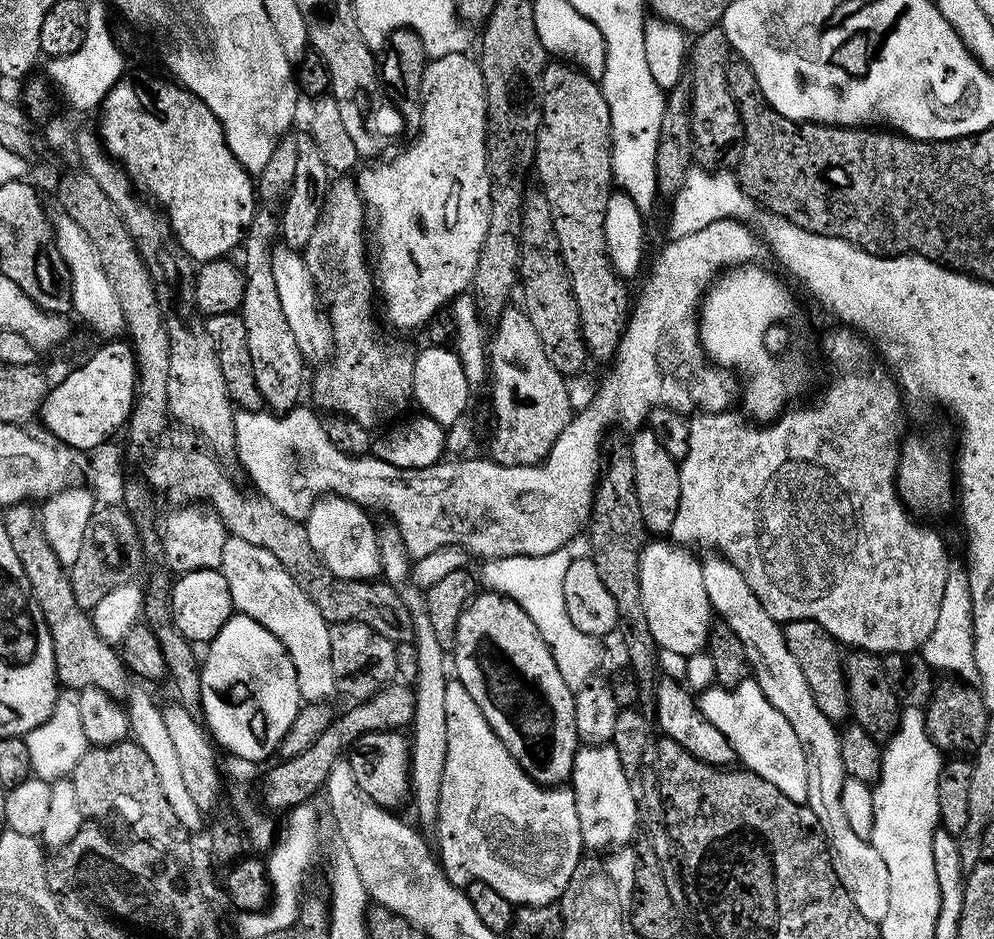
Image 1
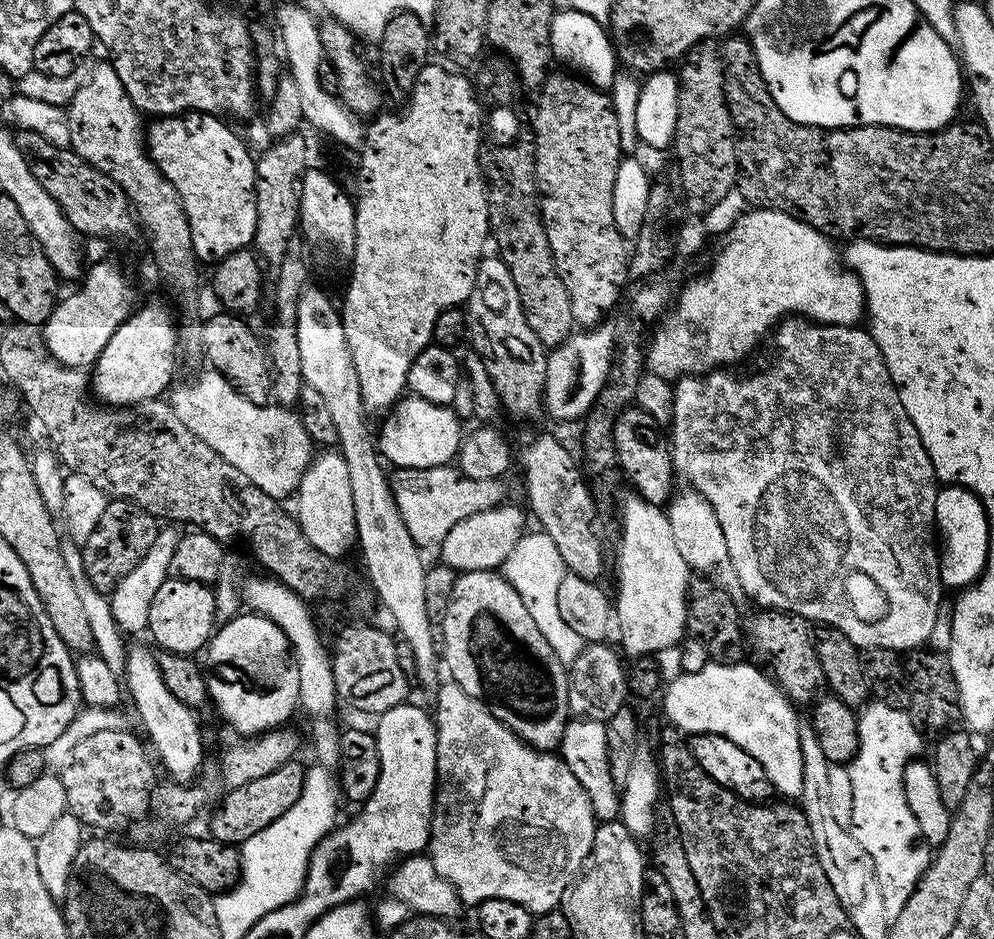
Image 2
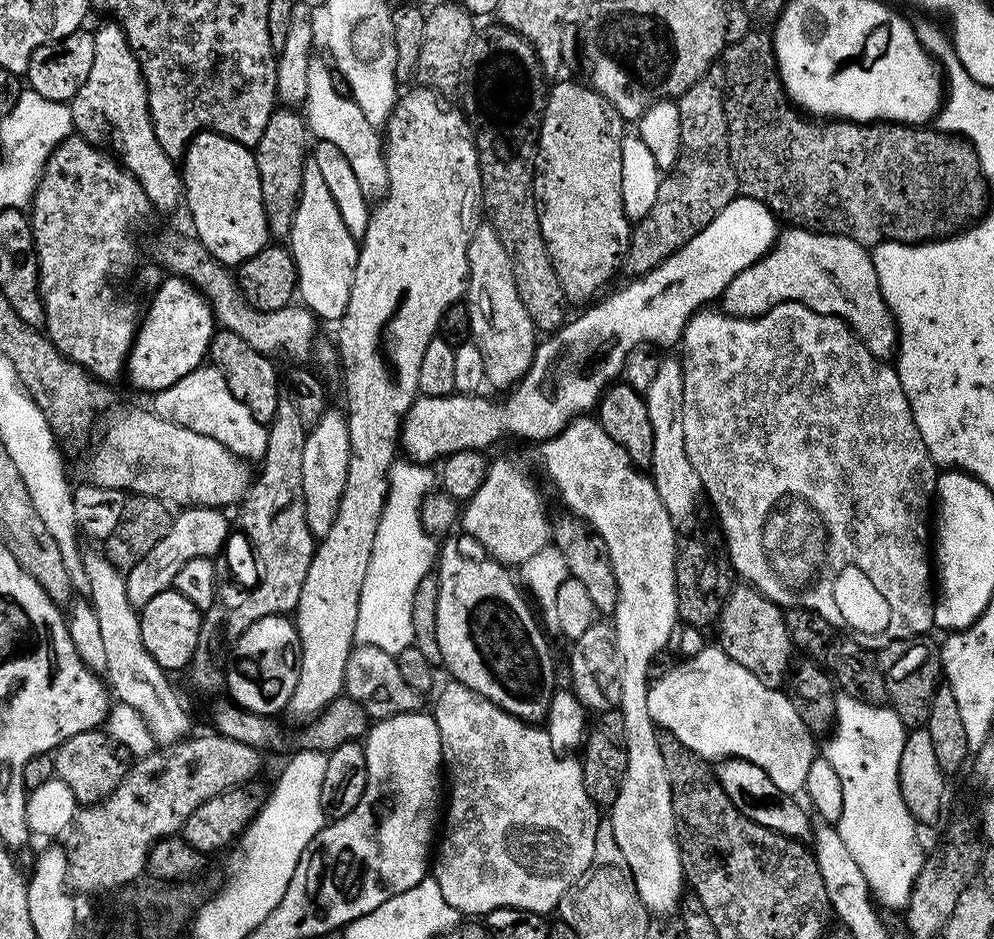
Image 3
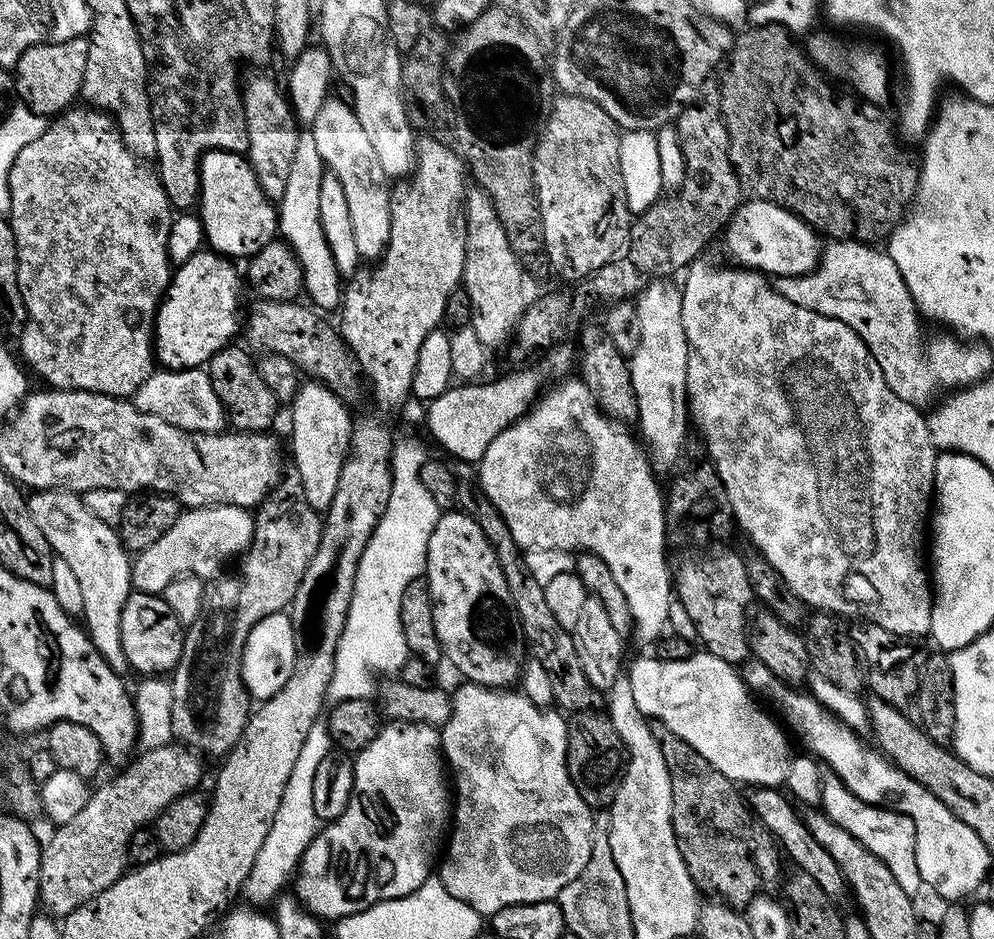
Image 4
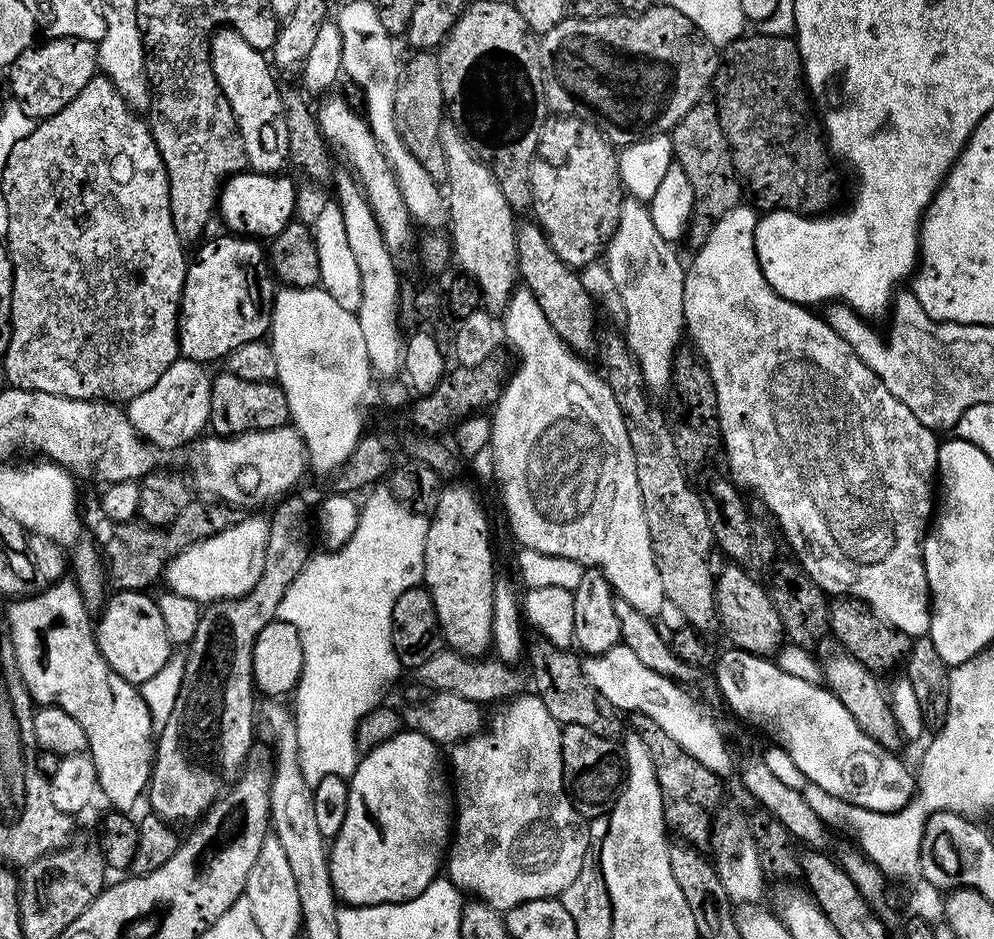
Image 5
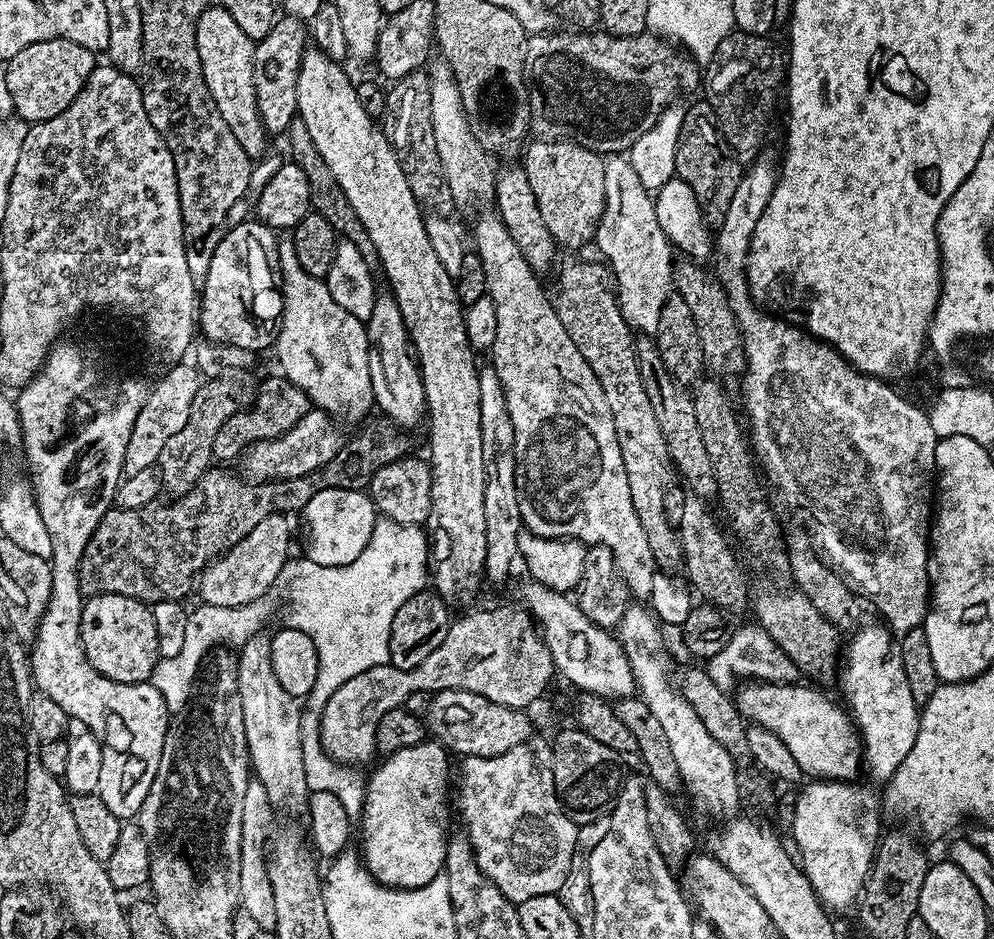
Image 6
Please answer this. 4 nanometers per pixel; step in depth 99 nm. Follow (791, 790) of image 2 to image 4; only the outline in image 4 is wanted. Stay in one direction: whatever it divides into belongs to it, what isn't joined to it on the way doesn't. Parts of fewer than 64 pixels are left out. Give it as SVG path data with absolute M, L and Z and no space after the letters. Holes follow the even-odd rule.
M696 650L678 662L655 658L636 660L632 665L627 665L626 683L628 691L634 694L638 710L642 710L644 716L663 722L671 732L678 734L678 738L694 746L694 750L698 750L698 754L702 754L702 758L706 758L706 762L710 762L714 770L718 770L737 785L779 789L787 781L790 759L789 733L771 711L763 712L756 705L757 697L745 684L743 675L722 658L703 650Z

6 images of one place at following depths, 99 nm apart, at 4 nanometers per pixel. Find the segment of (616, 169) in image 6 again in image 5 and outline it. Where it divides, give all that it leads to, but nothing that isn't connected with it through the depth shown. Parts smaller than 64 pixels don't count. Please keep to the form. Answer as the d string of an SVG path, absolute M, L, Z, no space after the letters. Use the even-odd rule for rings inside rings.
M631 196L627 197L604 260L623 298L627 316L624 325L625 343L642 370L645 387L656 396L671 389L673 362L686 330L682 310L686 270L673 248L654 226L649 207Z

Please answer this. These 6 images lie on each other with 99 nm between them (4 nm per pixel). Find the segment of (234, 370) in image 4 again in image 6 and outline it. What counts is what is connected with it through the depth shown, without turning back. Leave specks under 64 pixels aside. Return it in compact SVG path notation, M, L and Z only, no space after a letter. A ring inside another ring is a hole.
M283 375L268 376L264 381L257 383L254 388L255 399L251 405L236 413L221 426L218 436L214 440L213 454L220 462L232 462L232 452L240 448L240 444L257 444L270 438L278 438L284 429L293 428L297 422L310 410L309 398L294 382L287 380Z

